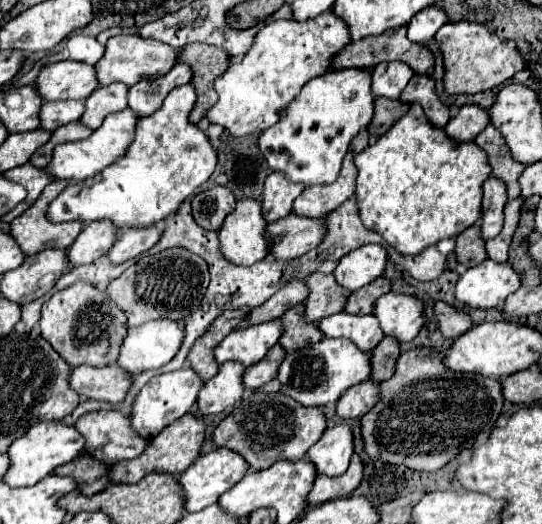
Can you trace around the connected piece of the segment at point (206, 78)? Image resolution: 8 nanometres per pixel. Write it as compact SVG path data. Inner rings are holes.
M190 43L186 49L180 49L178 63L186 63L194 73L190 83L196 89L198 101L188 119L190 123L198 123L218 99L214 91L214 79L226 71L228 55L226 51L212 45Z

